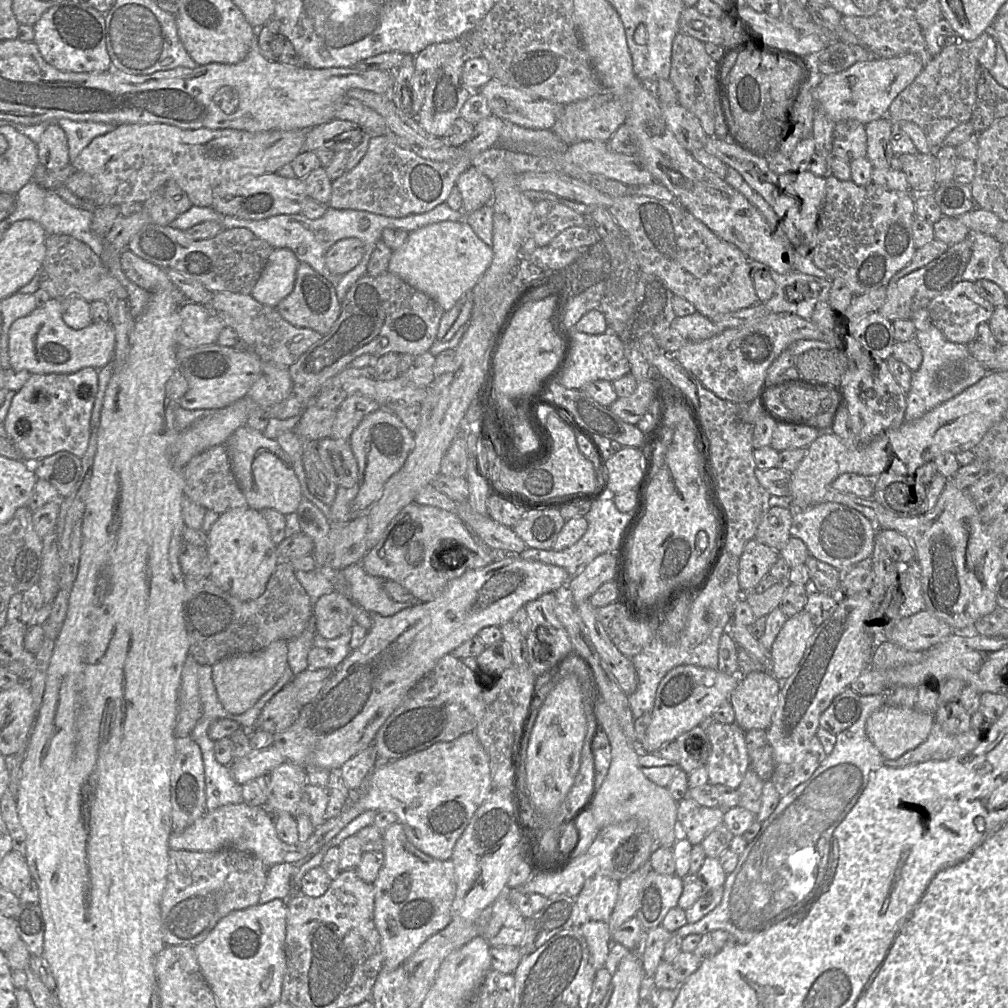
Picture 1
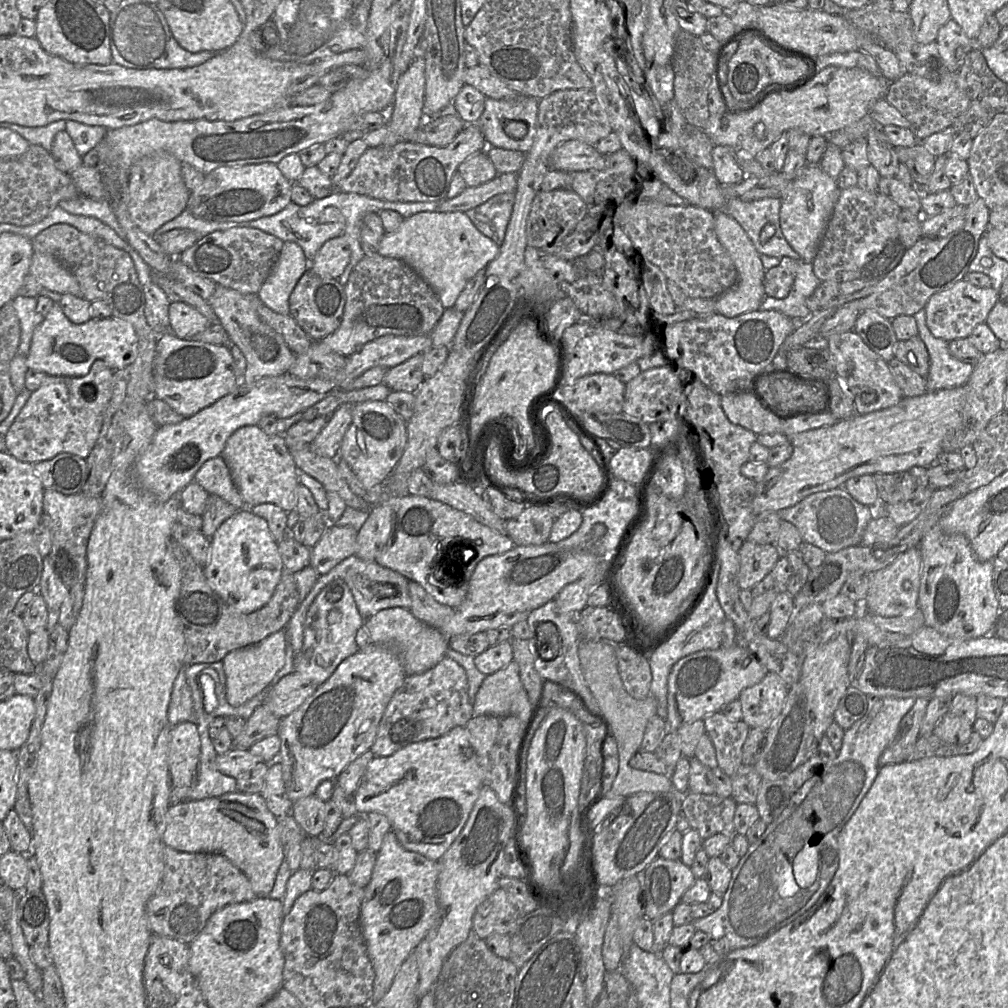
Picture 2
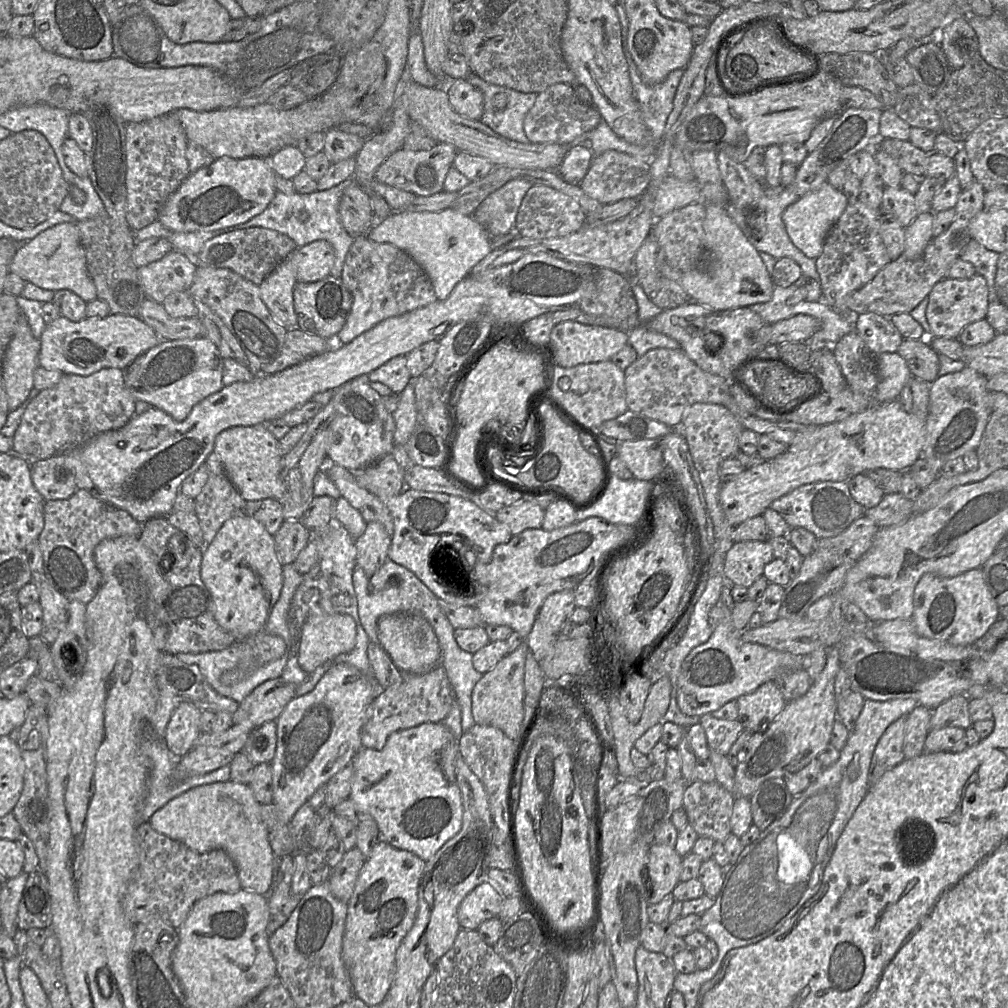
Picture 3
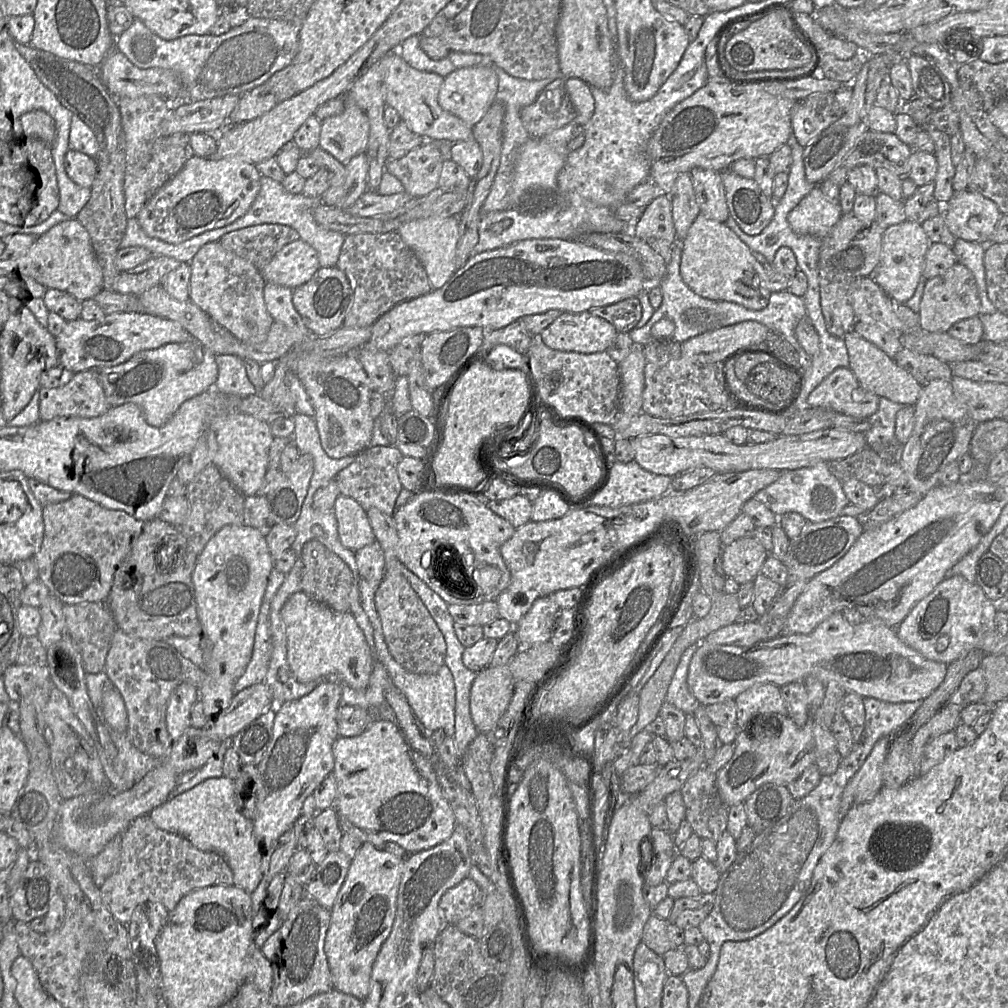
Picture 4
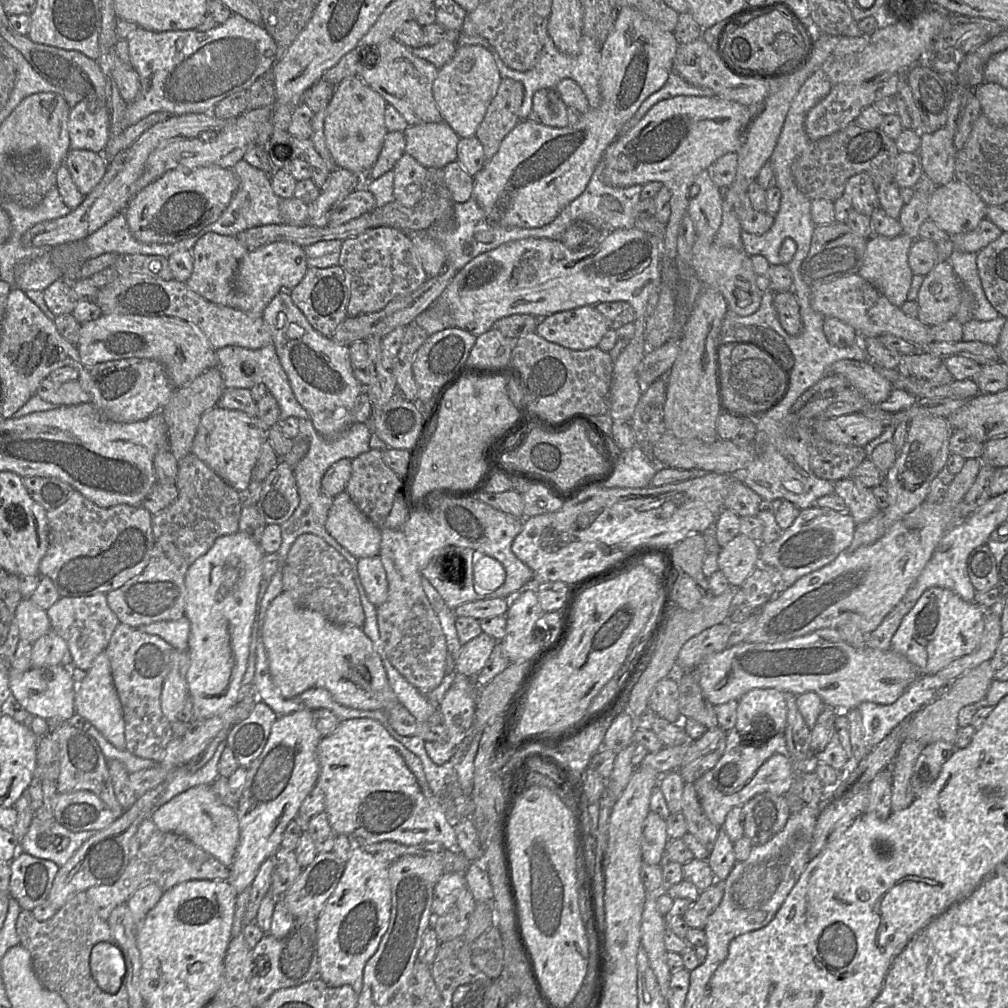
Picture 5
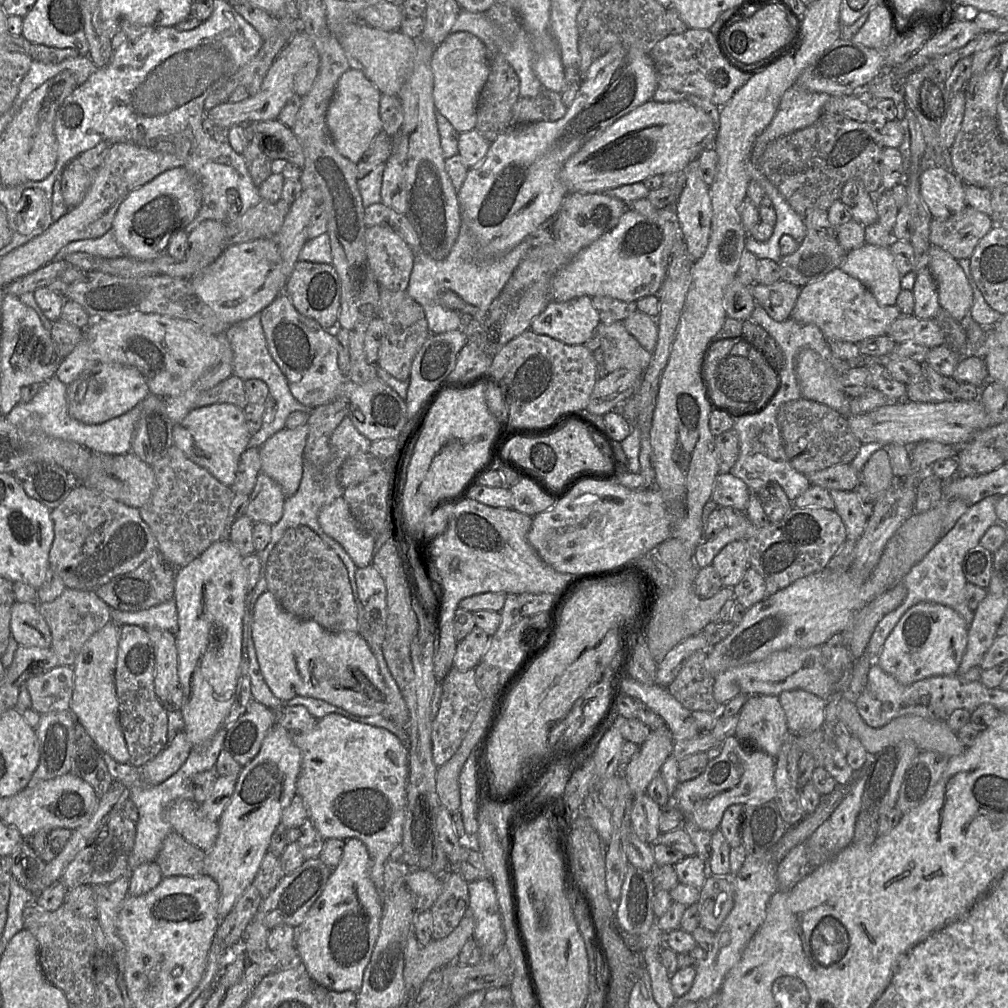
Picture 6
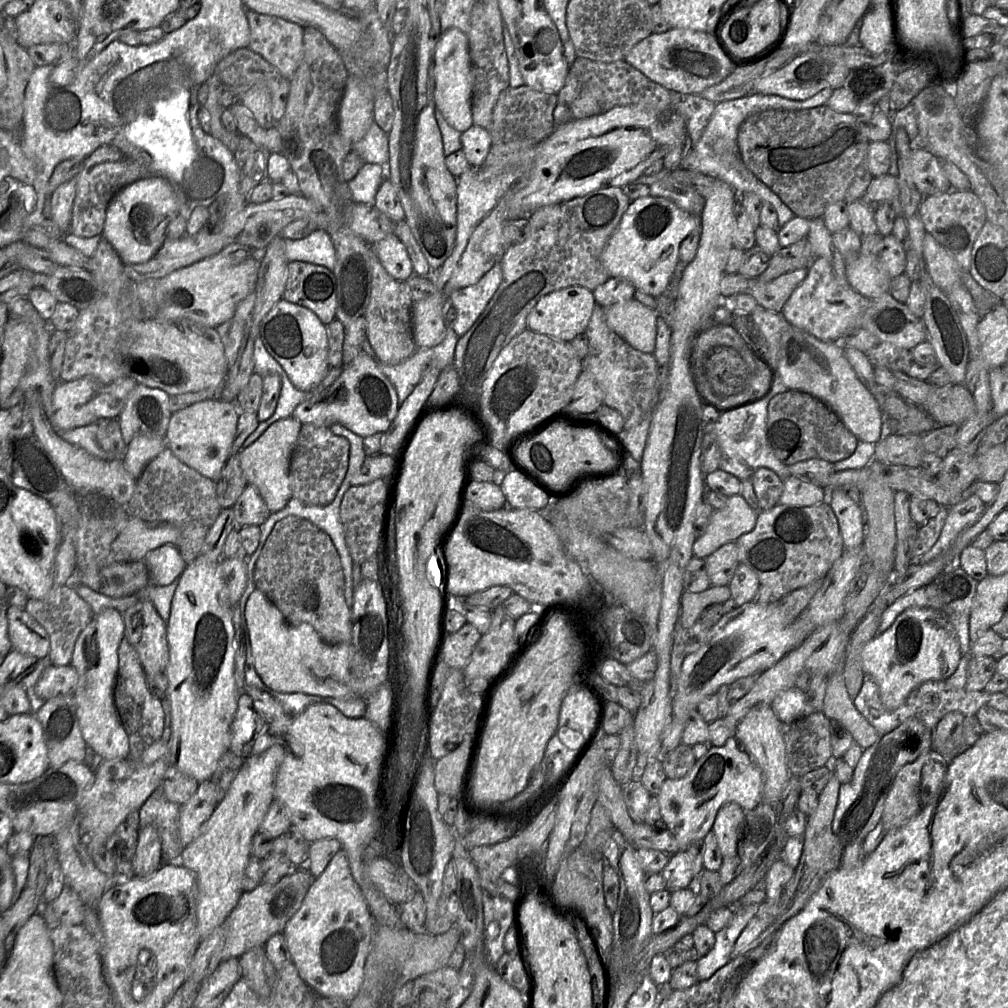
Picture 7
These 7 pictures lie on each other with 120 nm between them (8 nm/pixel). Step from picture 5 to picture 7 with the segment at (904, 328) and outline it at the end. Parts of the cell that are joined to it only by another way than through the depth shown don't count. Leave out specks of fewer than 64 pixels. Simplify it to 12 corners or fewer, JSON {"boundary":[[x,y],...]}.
{"boundary":[[816,258],[781,314],[817,339],[862,327],[871,299]]}

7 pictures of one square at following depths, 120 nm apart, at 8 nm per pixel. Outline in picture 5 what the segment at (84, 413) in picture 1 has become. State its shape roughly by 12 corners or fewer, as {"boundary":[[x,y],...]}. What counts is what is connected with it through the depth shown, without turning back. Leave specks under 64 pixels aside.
{"boundary":[[46,377],[35,394],[56,406],[91,402],[78,380]]}

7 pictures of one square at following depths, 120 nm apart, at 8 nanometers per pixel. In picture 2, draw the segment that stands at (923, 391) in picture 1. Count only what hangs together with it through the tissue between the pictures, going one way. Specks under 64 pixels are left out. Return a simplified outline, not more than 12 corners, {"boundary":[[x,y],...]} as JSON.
{"boundary":[[923,308],[913,317],[930,357],[928,392],[965,385],[974,365],[936,338]]}

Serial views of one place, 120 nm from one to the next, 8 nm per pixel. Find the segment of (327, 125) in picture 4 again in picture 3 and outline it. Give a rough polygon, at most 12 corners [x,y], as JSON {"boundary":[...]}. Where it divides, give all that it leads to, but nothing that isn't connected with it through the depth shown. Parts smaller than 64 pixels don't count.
{"boundary":[[338,128],[324,132],[333,164],[356,157],[366,140]]}

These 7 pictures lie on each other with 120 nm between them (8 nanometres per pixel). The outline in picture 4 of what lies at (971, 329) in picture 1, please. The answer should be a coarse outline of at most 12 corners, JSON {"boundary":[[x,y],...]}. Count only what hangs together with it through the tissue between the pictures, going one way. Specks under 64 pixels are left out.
{"boundary":[[956,263],[926,280],[920,327],[946,333],[980,315],[972,272]]}

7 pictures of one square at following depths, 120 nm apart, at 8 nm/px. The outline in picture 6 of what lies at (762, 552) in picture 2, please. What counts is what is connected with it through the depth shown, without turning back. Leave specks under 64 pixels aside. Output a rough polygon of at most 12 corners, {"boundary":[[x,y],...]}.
{"boundary":[[746,540],[727,544],[712,562],[723,587],[734,588],[749,564]]}

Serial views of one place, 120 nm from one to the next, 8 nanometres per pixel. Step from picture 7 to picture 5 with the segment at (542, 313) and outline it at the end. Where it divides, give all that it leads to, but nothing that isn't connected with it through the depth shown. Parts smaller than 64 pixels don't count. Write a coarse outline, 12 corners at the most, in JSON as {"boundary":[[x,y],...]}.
{"boundary":[[587,305],[540,319],[536,333],[578,351],[608,330]]}

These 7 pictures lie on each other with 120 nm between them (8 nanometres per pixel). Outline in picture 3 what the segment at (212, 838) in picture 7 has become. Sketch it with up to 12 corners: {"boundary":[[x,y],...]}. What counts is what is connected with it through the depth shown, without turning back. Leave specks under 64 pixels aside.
{"boundary":[[335,664],[276,719],[288,823],[363,747],[374,677]]}

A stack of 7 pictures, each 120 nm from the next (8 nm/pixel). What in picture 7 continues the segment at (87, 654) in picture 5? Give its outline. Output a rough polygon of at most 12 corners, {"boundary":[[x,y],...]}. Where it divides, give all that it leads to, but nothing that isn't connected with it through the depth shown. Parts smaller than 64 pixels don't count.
{"boundary":[[71,584],[29,598],[24,609],[46,630],[48,657],[70,664],[95,615]]}

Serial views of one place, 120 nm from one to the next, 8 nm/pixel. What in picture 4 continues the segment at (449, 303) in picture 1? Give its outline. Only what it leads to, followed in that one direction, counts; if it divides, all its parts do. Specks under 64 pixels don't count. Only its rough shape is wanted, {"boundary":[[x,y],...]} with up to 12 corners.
{"boundary":[[459,217],[419,219],[397,233],[432,289],[458,270]]}

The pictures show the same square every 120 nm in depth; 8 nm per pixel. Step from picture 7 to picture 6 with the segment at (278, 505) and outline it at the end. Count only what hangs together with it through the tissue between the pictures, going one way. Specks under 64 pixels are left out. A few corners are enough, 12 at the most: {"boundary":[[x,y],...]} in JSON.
{"boundary":[[307,423],[259,447],[261,472],[286,498],[300,485]]}

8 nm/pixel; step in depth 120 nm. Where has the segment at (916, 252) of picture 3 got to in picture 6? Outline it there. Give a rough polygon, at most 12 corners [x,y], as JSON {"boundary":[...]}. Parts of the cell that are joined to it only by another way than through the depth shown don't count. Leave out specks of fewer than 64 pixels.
{"boundary":[[863,244],[840,268],[878,303],[896,305],[901,278],[889,247]]}

